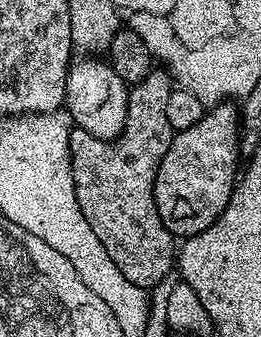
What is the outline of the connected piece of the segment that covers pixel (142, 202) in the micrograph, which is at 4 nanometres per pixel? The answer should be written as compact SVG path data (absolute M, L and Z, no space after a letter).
M168 71L149 72L147 78L130 87L127 122L115 139L100 140L78 127L69 135L71 174L79 210L83 210L83 218L103 242L103 250L111 254L111 262L119 266L123 278L146 290L163 283L165 275L175 268L175 238L163 226L163 218L159 218L153 193L159 162L163 162L163 154L167 154L175 135L171 122L167 122L167 98L174 87Z

